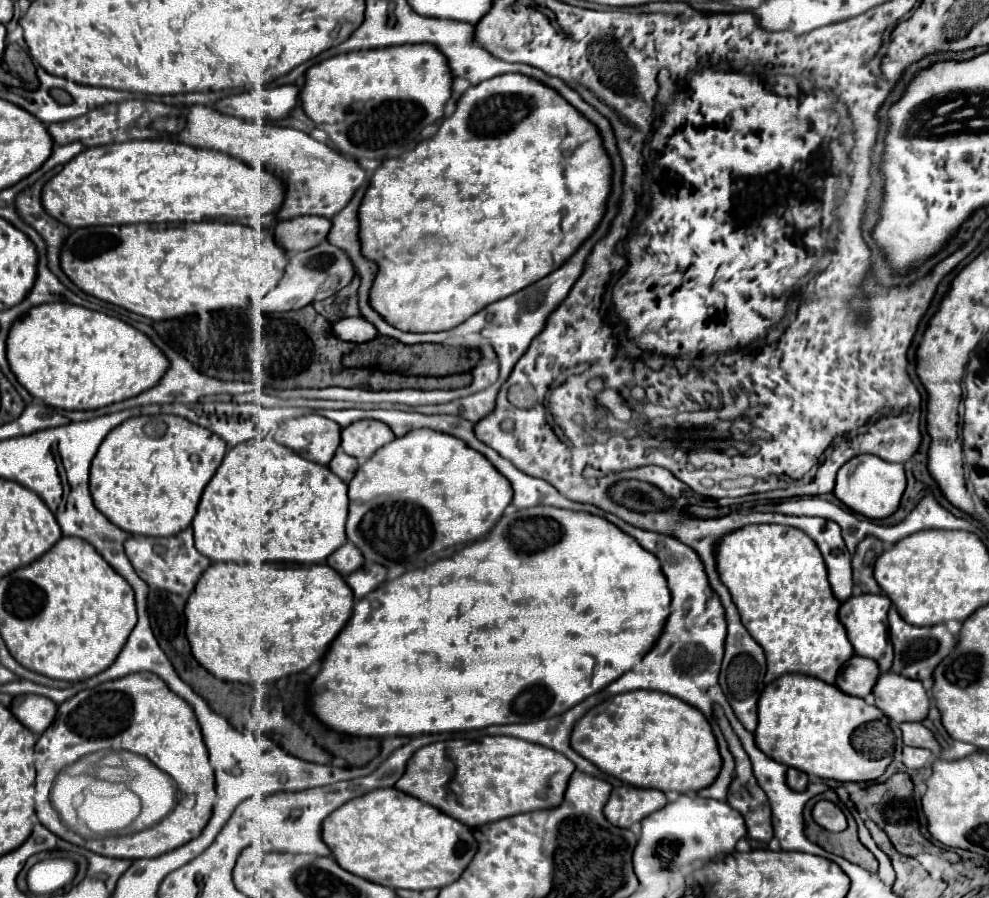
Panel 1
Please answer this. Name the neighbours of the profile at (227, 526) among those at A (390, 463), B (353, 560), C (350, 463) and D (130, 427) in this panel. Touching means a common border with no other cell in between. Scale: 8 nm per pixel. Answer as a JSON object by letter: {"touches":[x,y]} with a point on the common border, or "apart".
{"A":{"touches":[347,512]},"B":{"touches":[336,548]},"C":{"touches":[337,475]},"D":{"touches":[205,487]}}

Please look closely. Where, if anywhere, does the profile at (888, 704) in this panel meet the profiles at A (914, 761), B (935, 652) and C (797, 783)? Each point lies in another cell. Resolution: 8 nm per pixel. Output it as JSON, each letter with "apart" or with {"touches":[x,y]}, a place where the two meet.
{"A":"apart","B":{"touches":[905,676]},"C":"apart"}

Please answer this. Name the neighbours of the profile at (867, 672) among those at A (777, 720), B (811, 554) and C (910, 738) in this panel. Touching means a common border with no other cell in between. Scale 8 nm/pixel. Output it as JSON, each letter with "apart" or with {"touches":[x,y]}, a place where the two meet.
{"A":{"touches":[846,692]},"B":{"touches":[842,666]},"C":"apart"}

